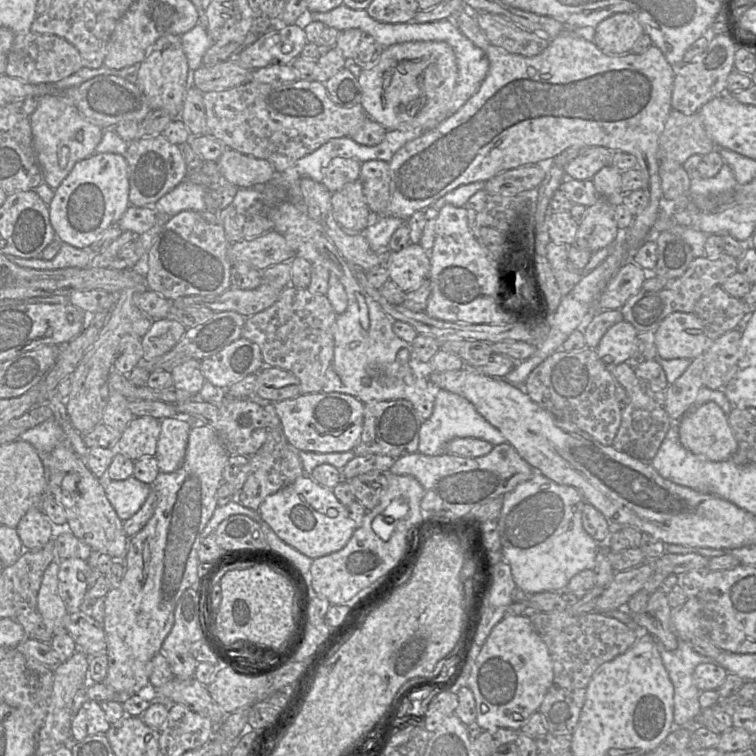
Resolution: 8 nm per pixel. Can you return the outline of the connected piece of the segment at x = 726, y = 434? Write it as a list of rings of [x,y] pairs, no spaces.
[[[713,401],[693,406],[678,421],[685,449],[713,462],[731,459],[738,449],[726,413]]]

